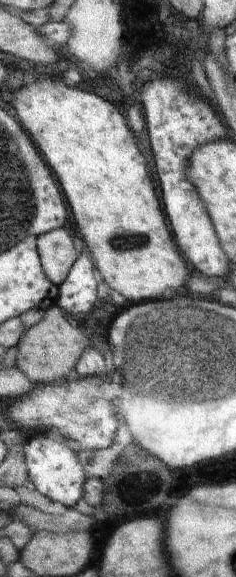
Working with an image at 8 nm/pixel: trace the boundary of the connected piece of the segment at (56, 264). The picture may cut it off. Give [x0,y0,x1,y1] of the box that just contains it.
[38,228,81,287]

